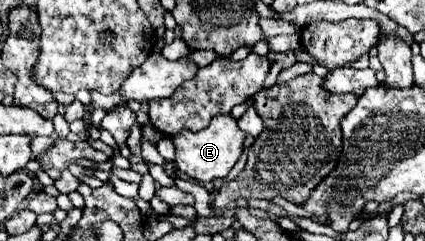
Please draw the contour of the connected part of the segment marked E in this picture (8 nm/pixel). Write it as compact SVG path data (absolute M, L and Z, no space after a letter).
M217 115L211 119L209 127L203 131L181 131L171 139L175 145L175 165L179 173L185 173L187 177L193 177L197 181L215 181L225 177L233 165L237 163L241 155L241 147L245 141L245 133L237 127L237 121L231 115Z

